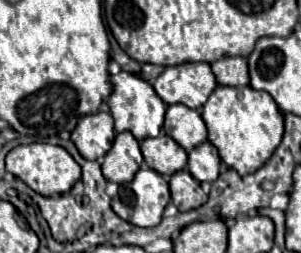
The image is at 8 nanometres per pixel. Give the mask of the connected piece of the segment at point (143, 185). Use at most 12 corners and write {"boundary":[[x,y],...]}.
{"boundary":[[147,166],[121,184],[113,210],[133,226],[157,226],[169,184]]}

